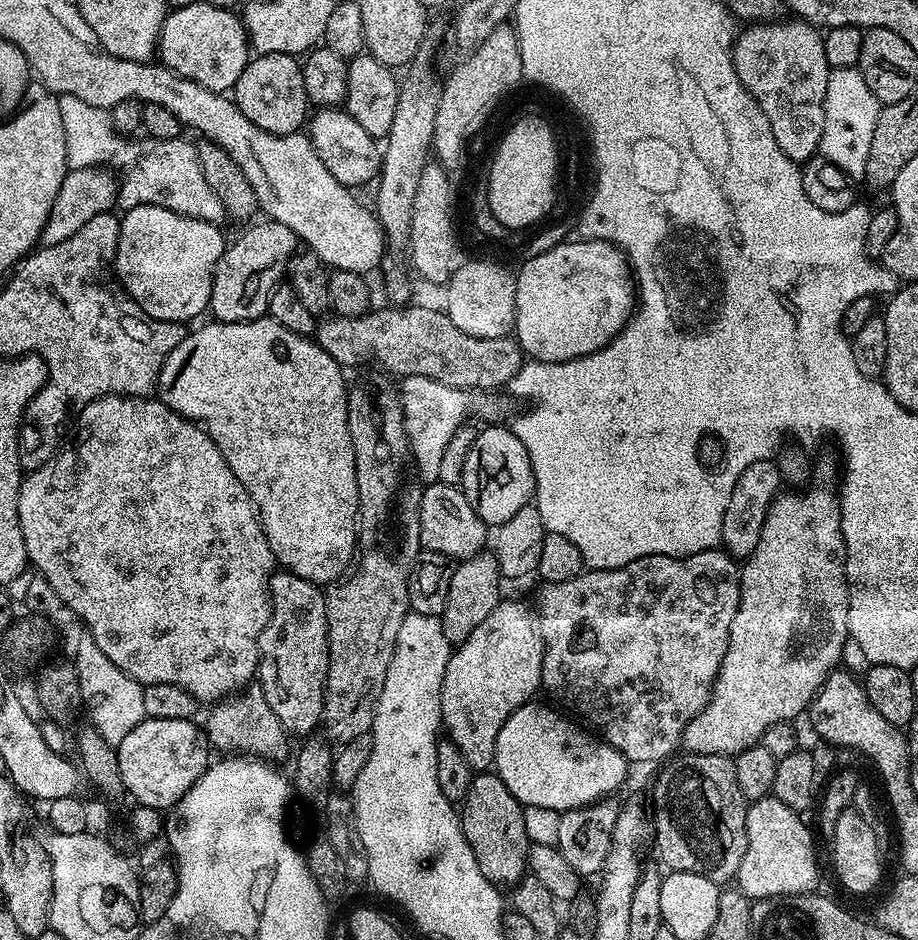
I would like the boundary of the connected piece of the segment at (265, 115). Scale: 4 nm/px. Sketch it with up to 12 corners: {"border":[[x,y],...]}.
{"border":[[256,54],[238,74],[238,110],[262,130],[310,116],[302,64]]}

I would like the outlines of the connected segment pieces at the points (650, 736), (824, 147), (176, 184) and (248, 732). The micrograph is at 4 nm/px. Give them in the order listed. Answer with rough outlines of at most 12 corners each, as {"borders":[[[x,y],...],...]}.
{"borders":[[[719,547],[544,584],[540,679],[633,765],[708,705]],[[859,67],[831,69],[819,155],[868,171],[881,107]],[[60,96],[69,169],[125,168],[121,209],[217,226],[193,141],[127,144],[109,113]],[[259,682],[202,724],[220,754],[289,759],[289,733]]]}

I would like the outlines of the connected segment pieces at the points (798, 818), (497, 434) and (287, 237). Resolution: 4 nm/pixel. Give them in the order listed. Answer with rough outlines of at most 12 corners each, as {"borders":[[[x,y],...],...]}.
{"borders":[[[748,804],[735,883],[749,900],[802,896],[819,878],[805,817]],[[481,427],[462,487],[489,526],[533,503],[530,456],[511,427]],[[264,218],[225,247],[208,303],[213,321],[261,319],[298,251]]]}

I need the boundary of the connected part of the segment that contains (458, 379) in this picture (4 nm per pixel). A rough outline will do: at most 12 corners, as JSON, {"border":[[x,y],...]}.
{"border":[[447,311],[324,314],[314,339],[351,370],[503,389],[526,362],[511,335],[474,338]]}

